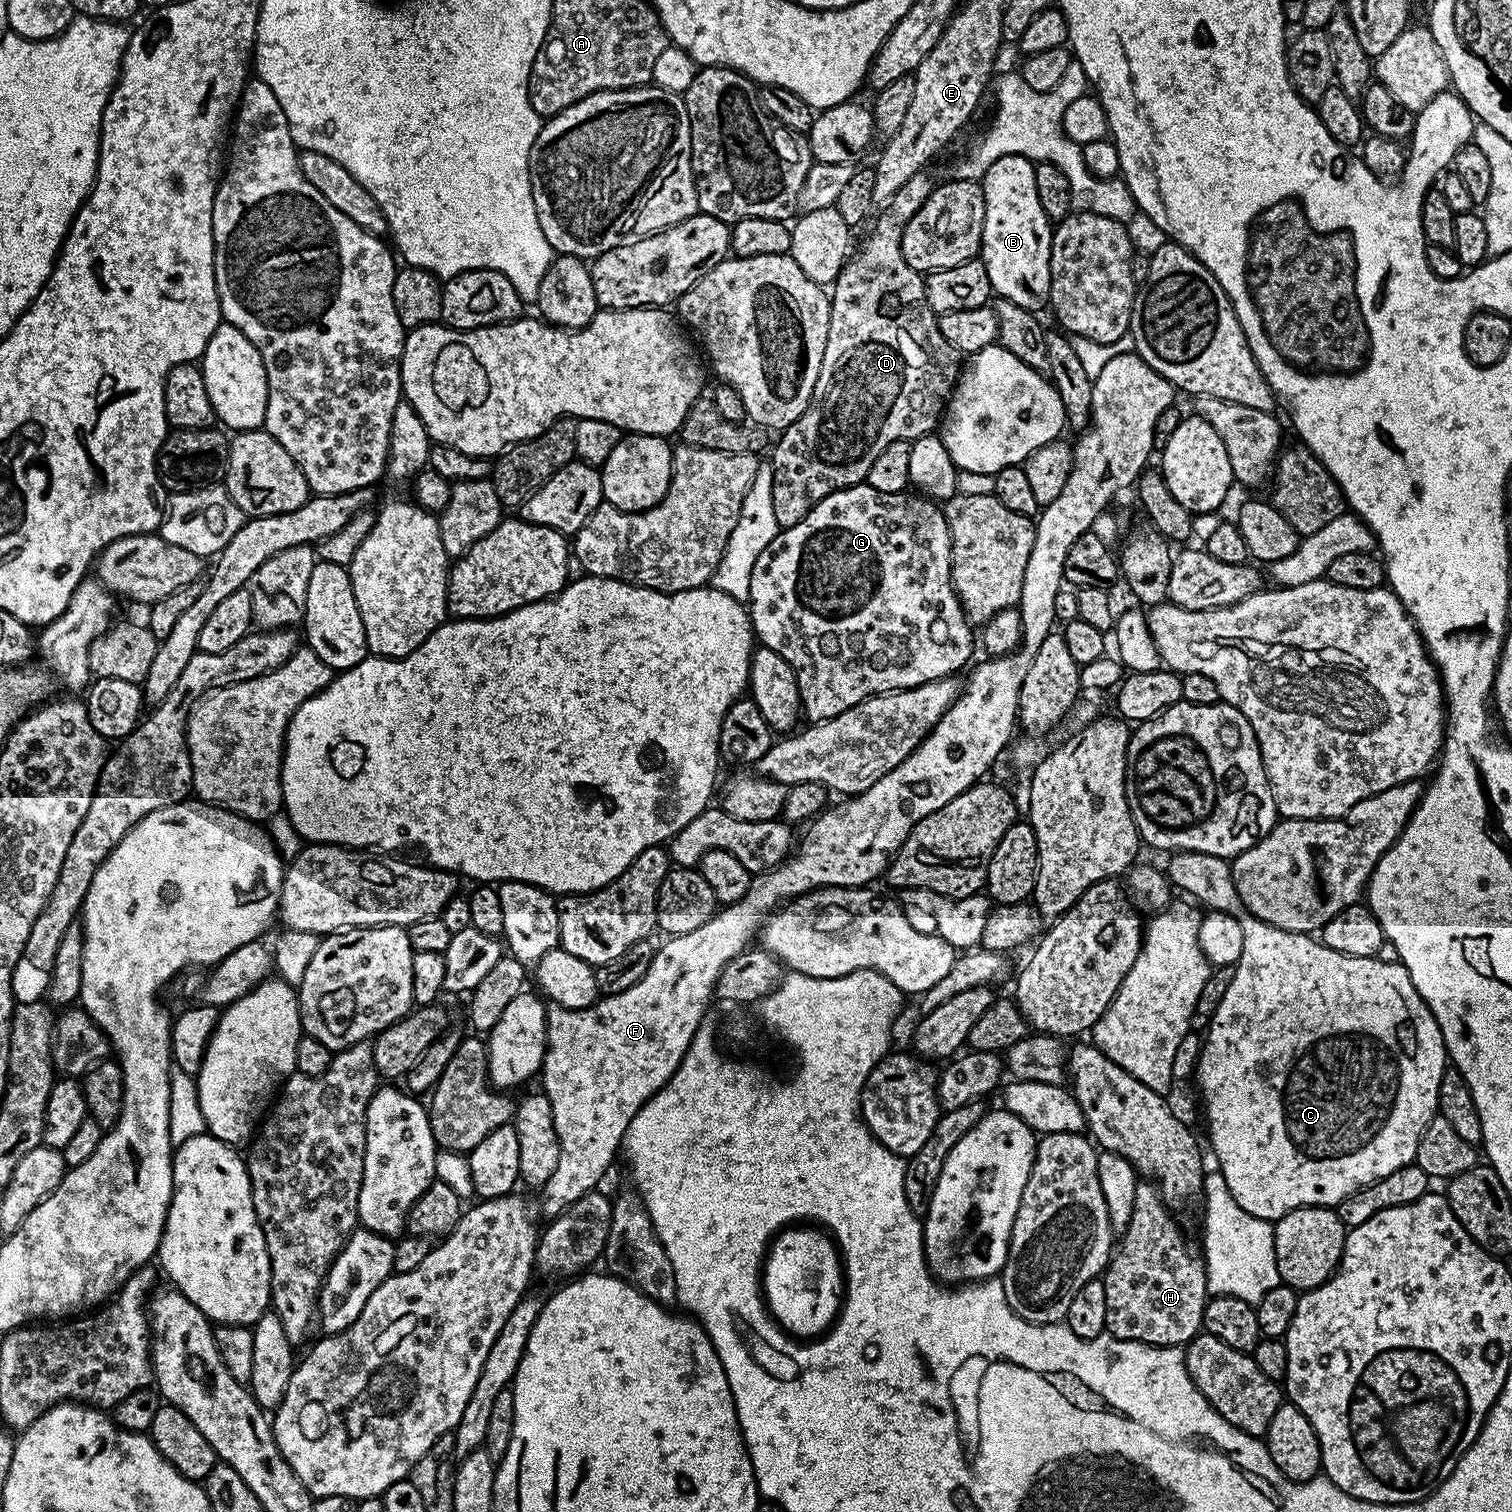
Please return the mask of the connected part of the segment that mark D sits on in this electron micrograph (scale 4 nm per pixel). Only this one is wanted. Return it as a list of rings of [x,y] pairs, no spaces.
[[[927,171],[914,174],[914,178],[875,213],[868,237],[861,242],[860,249],[858,244],[849,255],[844,269],[831,285],[830,330],[822,370],[818,370],[818,382],[814,382],[814,394],[802,415],[779,433],[780,441],[770,457],[774,518],[778,518],[782,530],[802,522],[822,498],[853,484],[865,483],[870,466],[874,466],[874,458],[878,458],[890,442],[911,442],[919,436],[929,435],[935,429],[932,427],[941,423],[942,413],[956,387],[962,371],[961,353],[942,338],[937,313],[924,298],[925,277],[902,258],[902,234],[910,218],[918,214],[922,202],[930,198],[934,187],[934,180],[928,175]]]

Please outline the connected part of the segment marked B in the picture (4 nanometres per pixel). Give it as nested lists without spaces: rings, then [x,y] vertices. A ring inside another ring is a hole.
[[[1003,156],[984,171],[982,183],[986,214],[979,259],[986,266],[986,274],[990,274],[992,291],[997,297],[1039,313],[1040,307],[1048,304],[1050,294],[1050,250],[1054,224],[1048,219],[1046,210],[1042,210],[1042,202],[1038,202],[1038,186],[1034,186],[1035,173],[1036,164],[1024,156]]]

